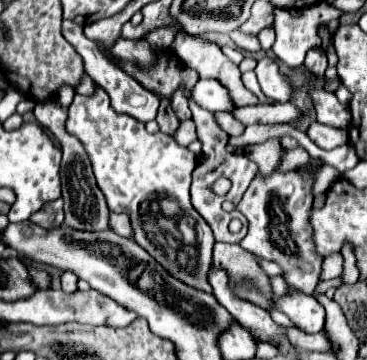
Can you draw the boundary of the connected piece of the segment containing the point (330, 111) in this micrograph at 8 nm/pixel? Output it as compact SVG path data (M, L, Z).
M313 90L311 92L313 108L317 112L317 121L336 128L346 127L351 121L349 108L337 100L333 92Z

